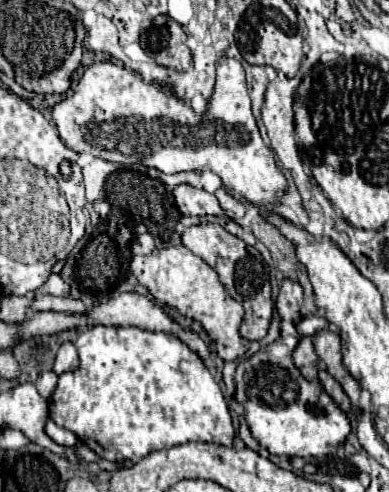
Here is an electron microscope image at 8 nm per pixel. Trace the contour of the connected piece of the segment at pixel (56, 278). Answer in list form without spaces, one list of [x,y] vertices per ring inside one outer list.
[[[52,274],[38,290],[34,290],[34,294],[52,294],[52,296],[66,296],[66,292],[68,286],[60,278],[60,274]]]

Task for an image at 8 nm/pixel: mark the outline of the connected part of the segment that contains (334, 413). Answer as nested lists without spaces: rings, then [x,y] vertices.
[[[280,336],[272,344],[260,348],[246,360],[238,362],[234,382],[236,392],[234,400],[244,406],[244,420],[252,432],[252,436],[264,446],[270,454],[276,456],[300,456],[300,458],[322,458],[334,454],[336,446],[342,444],[350,432],[348,416],[326,396],[322,384],[316,380],[306,380],[292,362],[292,352],[298,340],[294,336]]]

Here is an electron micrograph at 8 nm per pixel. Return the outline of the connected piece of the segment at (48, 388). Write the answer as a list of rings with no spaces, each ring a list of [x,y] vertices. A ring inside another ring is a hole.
[[[44,372],[44,374],[40,374],[38,380],[36,380],[36,388],[38,388],[40,396],[46,398],[46,400],[50,400],[50,392],[54,392],[56,382],[58,382],[58,376],[56,376],[54,372]]]

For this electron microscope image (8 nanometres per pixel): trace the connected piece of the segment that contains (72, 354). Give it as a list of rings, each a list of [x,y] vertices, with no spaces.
[[[64,342],[56,354],[56,362],[54,362],[54,372],[60,376],[64,372],[74,372],[80,366],[78,360],[78,352],[74,348],[72,342]]]

